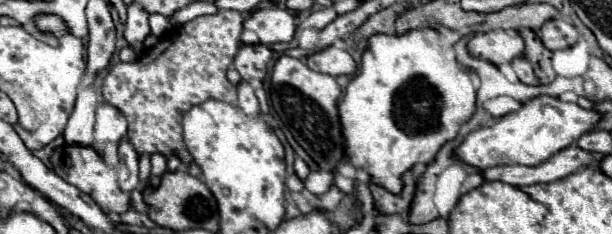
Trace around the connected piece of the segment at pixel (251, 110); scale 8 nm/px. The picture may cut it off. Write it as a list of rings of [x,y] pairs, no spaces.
[[[242,80],[236,88],[238,88],[238,104],[240,104],[240,108],[242,108],[250,118],[256,118],[256,116],[260,114],[260,108],[258,108],[258,100],[256,100],[256,96],[254,96],[252,86],[250,86],[246,80]]]

